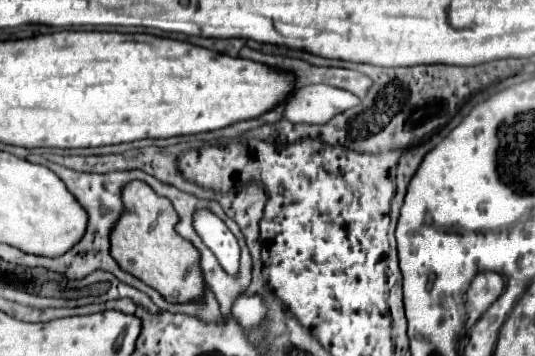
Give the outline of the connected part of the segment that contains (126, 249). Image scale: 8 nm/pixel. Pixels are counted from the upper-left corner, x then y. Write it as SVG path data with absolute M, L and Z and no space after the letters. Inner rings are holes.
M130 181L130 185L122 189L122 203L126 213L122 213L118 225L110 231L110 253L118 265L146 285L158 289L166 301L182 303L202 297L204 279L198 265L200 255L190 241L174 231L178 215L172 203L156 195L144 181Z

